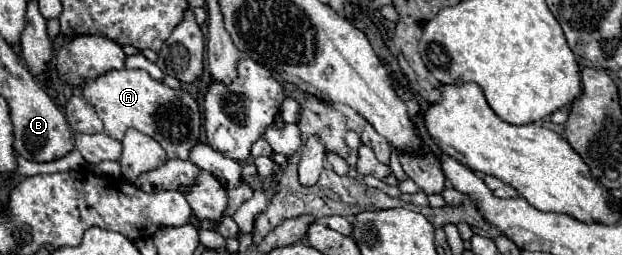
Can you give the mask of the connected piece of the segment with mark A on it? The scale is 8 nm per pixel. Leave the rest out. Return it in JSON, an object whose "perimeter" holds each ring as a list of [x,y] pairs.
{"perimeter":[[[109,70],[97,78],[87,78],[83,98],[91,104],[105,124],[107,136],[121,140],[129,128],[155,138],[167,152],[167,158],[189,158],[189,150],[199,142],[201,114],[197,102],[183,90],[171,90],[153,80],[145,70]]]}

